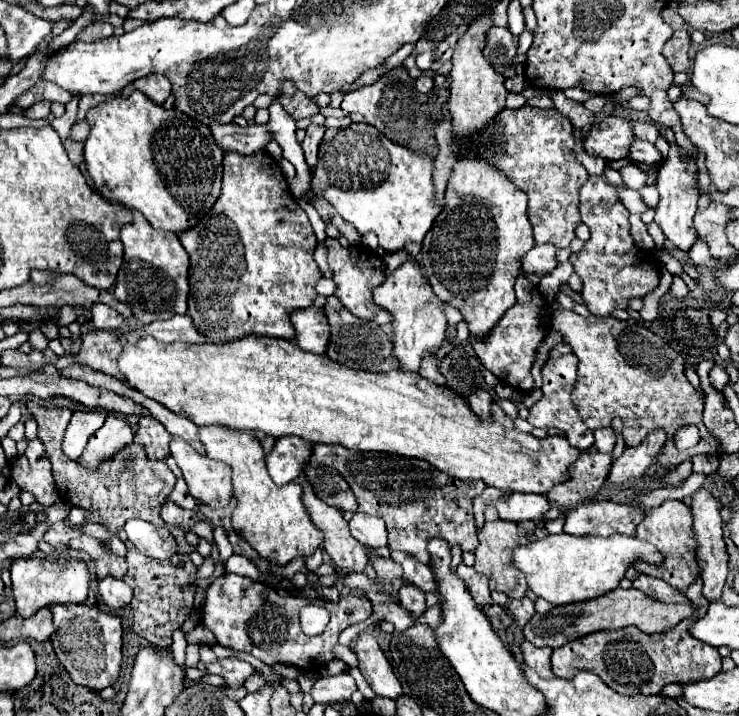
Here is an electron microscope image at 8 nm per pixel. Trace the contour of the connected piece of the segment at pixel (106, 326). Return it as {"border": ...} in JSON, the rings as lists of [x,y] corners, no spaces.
{"border":[[[94,304],[90,312],[92,312],[92,324],[98,330],[118,330],[124,322],[124,318],[114,308],[108,308],[104,304]]]}

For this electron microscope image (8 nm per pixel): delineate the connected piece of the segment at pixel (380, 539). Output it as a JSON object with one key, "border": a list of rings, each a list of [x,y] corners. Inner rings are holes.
{"border":[[[354,512],[354,518],[348,522],[352,536],[372,548],[380,548],[386,544],[386,526],[378,516],[368,516],[362,512]]]}

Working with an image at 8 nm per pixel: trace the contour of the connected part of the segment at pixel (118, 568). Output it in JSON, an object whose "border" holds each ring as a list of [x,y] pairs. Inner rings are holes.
{"border":[[[82,534],[78,538],[72,538],[70,546],[90,554],[90,558],[96,564],[96,578],[104,578],[104,576],[122,578],[124,576],[124,572],[126,572],[126,558],[116,556],[114,552],[108,552],[108,548],[100,540]]]}

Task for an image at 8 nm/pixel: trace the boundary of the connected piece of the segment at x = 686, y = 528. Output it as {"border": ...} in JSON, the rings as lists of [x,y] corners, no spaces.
{"border":[[[664,500],[656,508],[642,508],[642,512],[644,512],[644,520],[636,528],[636,538],[654,544],[664,554],[664,560],[660,566],[648,564],[644,560],[636,560],[634,568],[638,572],[662,578],[672,588],[684,592],[700,574],[696,558],[692,556],[692,548],[696,548],[696,544],[692,544],[692,514],[688,512],[688,506],[680,500]]]}

